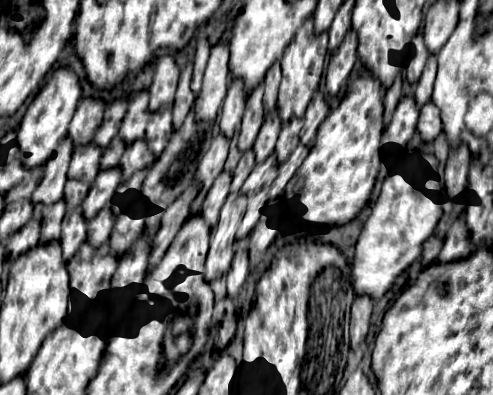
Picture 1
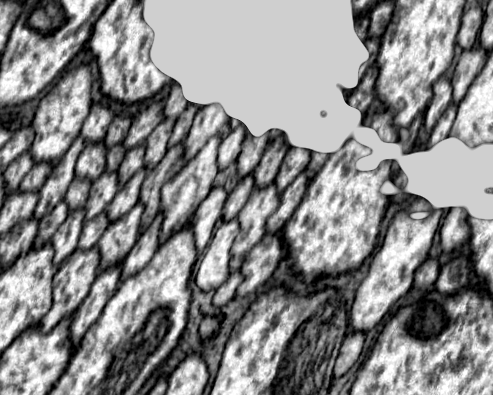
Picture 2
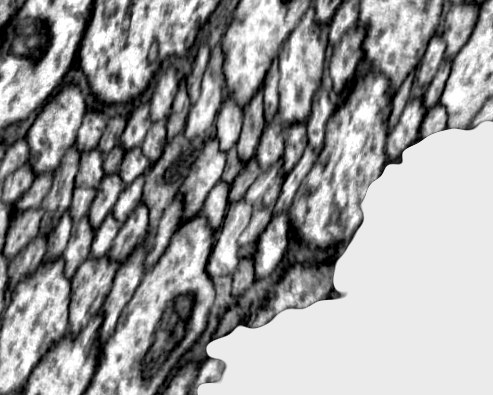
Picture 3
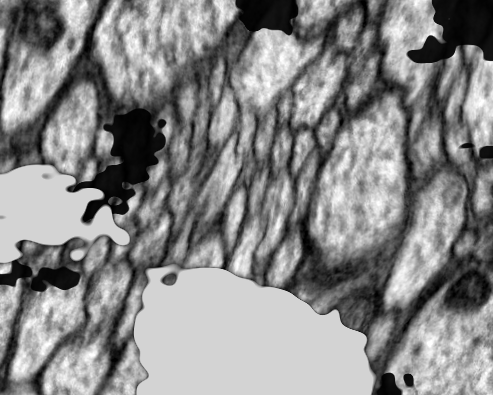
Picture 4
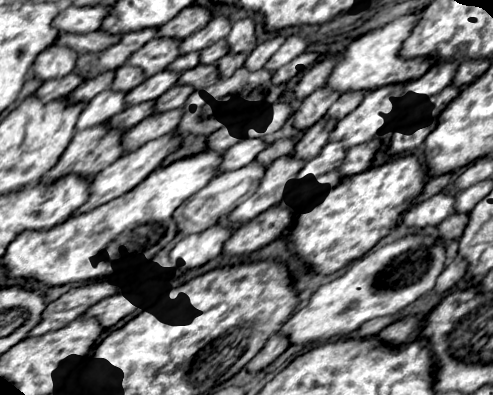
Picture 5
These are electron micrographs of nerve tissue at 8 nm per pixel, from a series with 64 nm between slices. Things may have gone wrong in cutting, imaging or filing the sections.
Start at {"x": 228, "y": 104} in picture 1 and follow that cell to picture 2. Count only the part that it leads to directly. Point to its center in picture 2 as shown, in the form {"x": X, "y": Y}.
{"x": 231, "y": 148}

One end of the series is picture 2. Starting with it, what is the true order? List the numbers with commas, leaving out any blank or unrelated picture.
2, 4, 3, 1, 5

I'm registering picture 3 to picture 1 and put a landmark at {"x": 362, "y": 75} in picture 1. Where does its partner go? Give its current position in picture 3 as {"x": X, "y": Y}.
{"x": 367, "y": 67}

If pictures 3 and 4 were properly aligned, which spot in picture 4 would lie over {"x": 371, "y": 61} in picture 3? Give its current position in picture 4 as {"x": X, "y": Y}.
{"x": 387, "y": 74}

